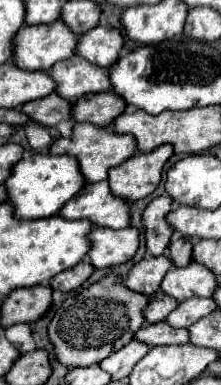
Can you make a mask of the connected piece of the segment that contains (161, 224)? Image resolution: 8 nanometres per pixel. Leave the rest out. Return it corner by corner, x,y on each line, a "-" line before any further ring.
167,195
153,199
143,211
143,227
145,227
145,251
147,255
163,255
167,243
171,241
171,227
167,227
165,215
173,209
171,199

